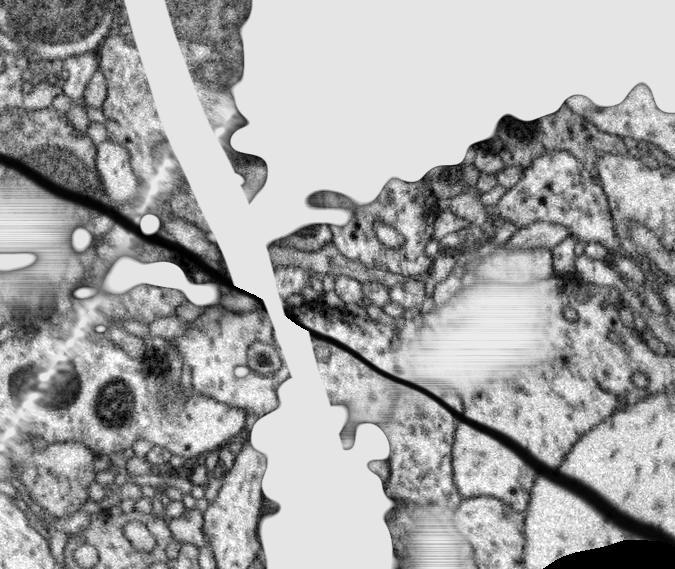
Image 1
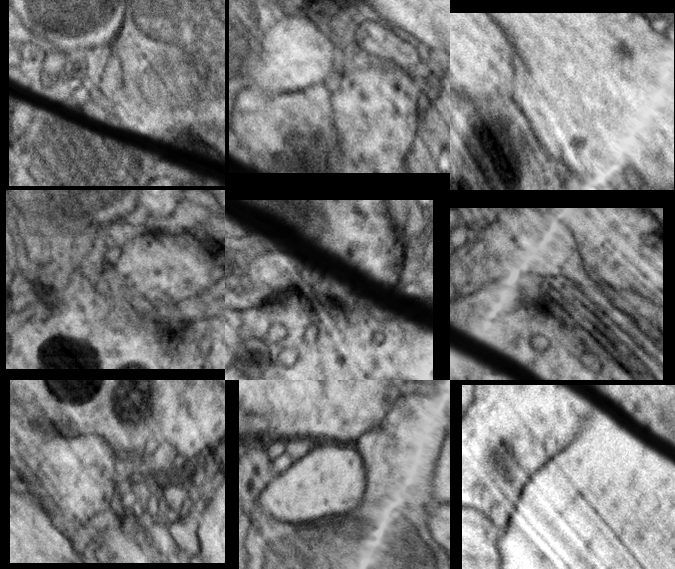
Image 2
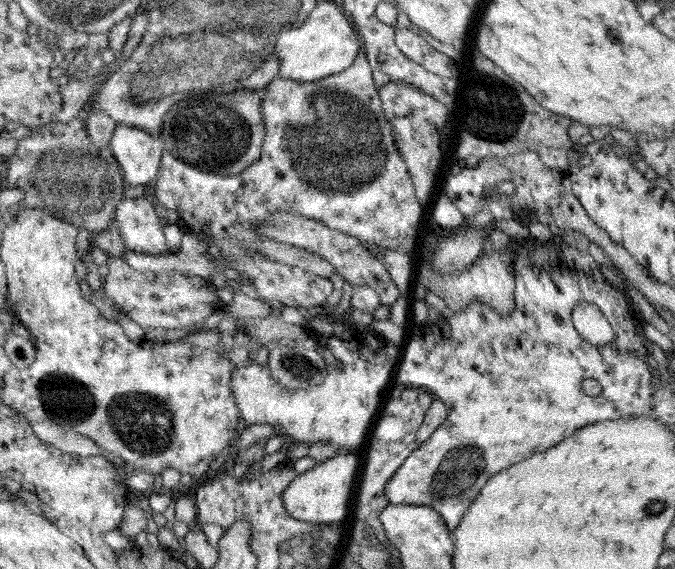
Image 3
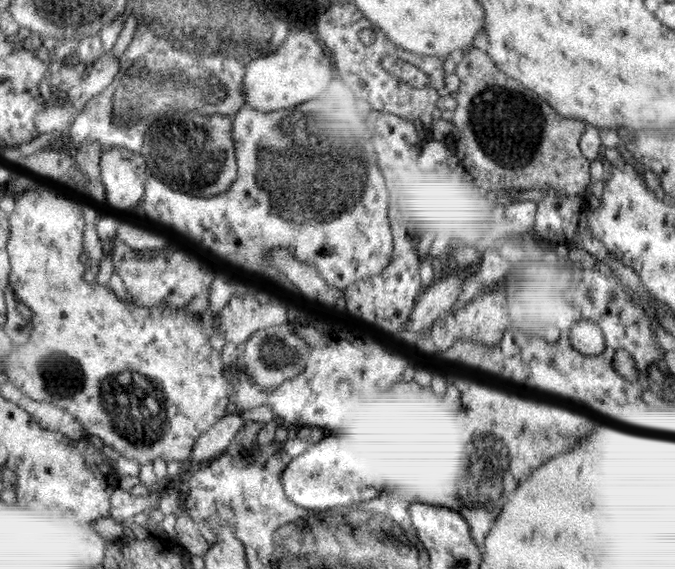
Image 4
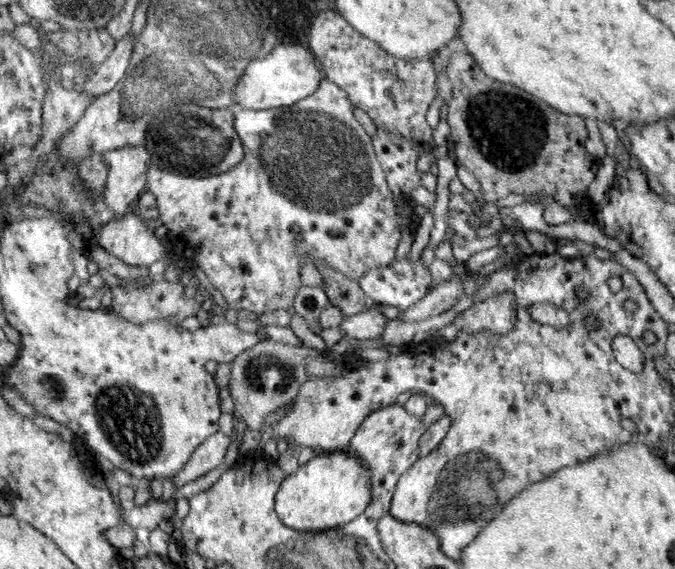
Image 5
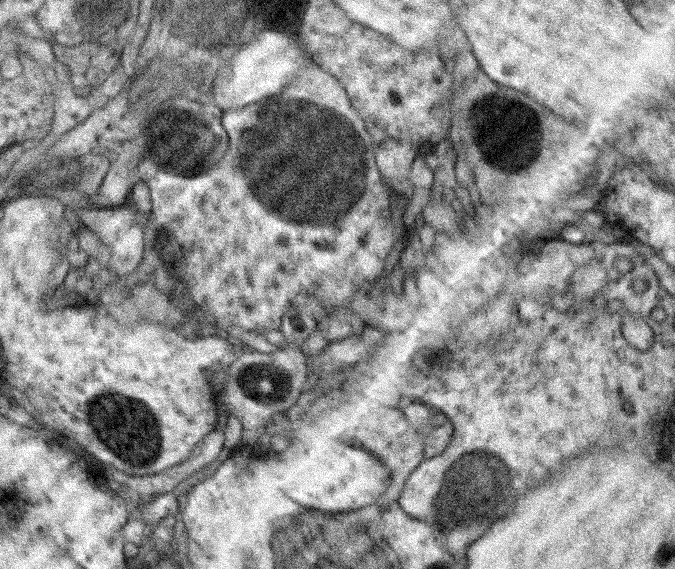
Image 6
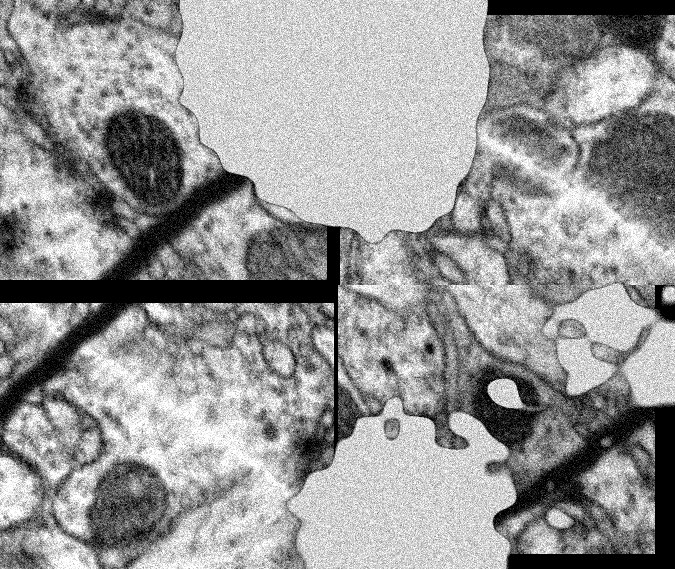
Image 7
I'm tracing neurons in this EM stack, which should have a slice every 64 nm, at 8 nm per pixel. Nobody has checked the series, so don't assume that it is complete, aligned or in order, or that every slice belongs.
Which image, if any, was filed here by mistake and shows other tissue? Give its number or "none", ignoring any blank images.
none

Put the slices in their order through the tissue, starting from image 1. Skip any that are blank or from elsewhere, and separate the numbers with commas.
1, 2, 3, 4, 5, 6, 7

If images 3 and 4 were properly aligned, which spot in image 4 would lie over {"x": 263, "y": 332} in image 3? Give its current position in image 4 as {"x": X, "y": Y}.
{"x": 244, "y": 317}

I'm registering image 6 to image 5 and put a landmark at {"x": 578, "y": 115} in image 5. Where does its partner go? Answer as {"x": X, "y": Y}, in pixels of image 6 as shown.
{"x": 574, "y": 123}

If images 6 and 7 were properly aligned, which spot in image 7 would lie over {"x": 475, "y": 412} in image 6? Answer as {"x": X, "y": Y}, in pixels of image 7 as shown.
{"x": 122, "y": 418}

